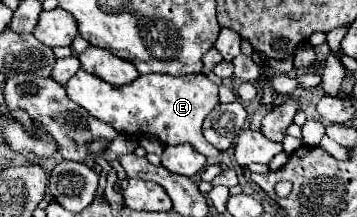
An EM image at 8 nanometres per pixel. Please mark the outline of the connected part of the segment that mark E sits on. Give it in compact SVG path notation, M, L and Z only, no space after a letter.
M80 69L66 83L66 91L74 103L84 107L92 117L112 125L118 133L152 135L164 145L188 143L204 157L222 161L222 153L202 137L202 121L218 105L218 85L202 73L186 77L150 73L140 75L136 81L122 87L112 87L110 83Z

